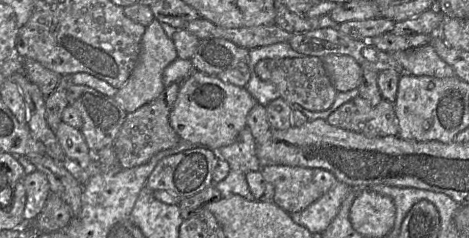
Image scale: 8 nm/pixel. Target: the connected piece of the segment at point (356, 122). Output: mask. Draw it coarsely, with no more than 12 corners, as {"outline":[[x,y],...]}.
{"outline":[[358,95],[326,121],[366,137],[399,133],[395,105]]}

